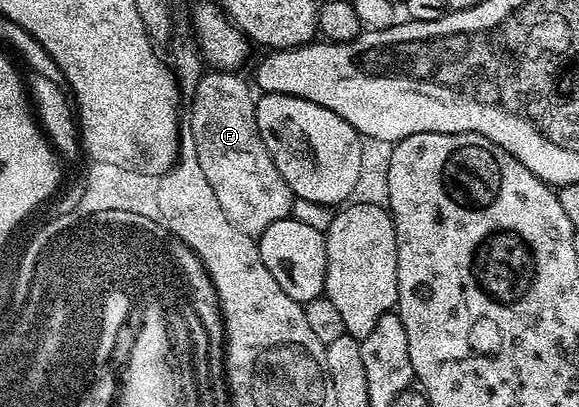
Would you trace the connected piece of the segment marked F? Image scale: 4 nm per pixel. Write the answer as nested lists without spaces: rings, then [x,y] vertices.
[[[205,70],[202,81],[198,81],[198,89],[194,89],[190,96],[190,122],[194,129],[194,145],[198,149],[198,165],[202,165],[206,181],[210,181],[210,189],[214,189],[218,205],[222,205],[222,213],[226,213],[226,217],[230,217],[230,221],[234,221],[242,233],[259,237],[269,225],[274,225],[274,221],[282,221],[291,216],[294,196],[290,185],[282,181],[282,173],[278,173],[270,153],[266,153],[266,145],[262,145],[256,120],[257,96],[252,95],[250,83],[249,87],[236,71]]]

